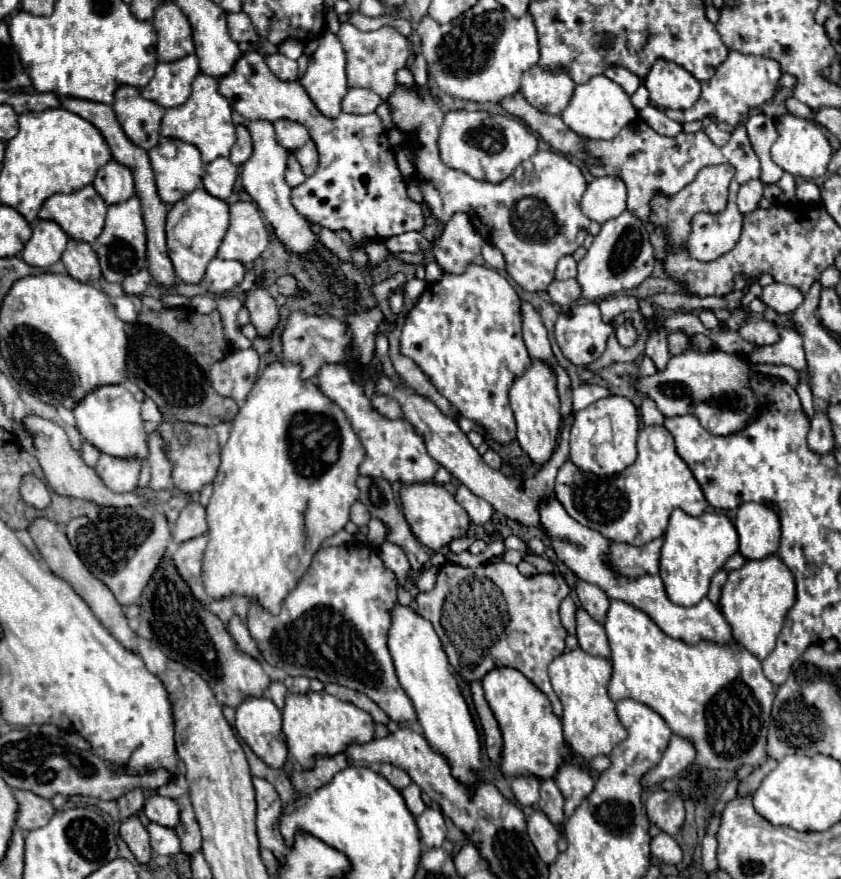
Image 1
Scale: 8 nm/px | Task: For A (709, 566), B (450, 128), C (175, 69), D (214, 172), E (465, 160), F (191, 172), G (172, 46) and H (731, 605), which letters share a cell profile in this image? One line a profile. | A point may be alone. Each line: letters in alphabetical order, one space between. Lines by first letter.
A
B E
C
D
F
G
H

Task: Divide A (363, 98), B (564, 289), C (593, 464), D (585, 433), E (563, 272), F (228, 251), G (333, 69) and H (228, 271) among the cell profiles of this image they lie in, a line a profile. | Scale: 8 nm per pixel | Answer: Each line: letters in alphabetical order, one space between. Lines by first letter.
A
B
C D
E
F
G
H

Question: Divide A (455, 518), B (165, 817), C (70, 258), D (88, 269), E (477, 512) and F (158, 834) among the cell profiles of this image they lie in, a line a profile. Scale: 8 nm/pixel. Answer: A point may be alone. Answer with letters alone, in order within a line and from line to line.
A
B
C D
E
F

